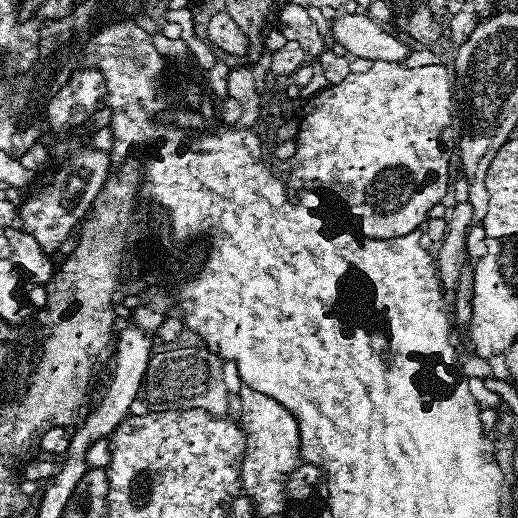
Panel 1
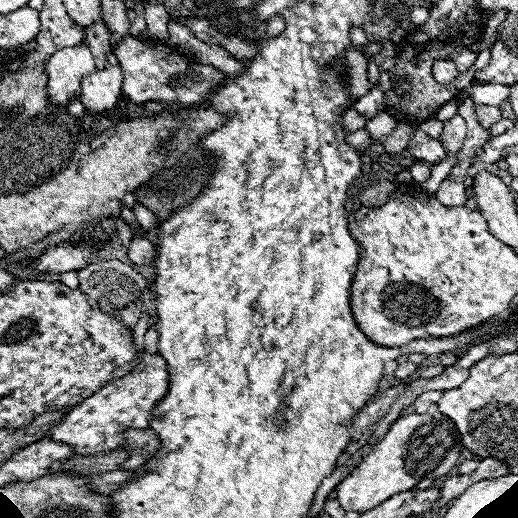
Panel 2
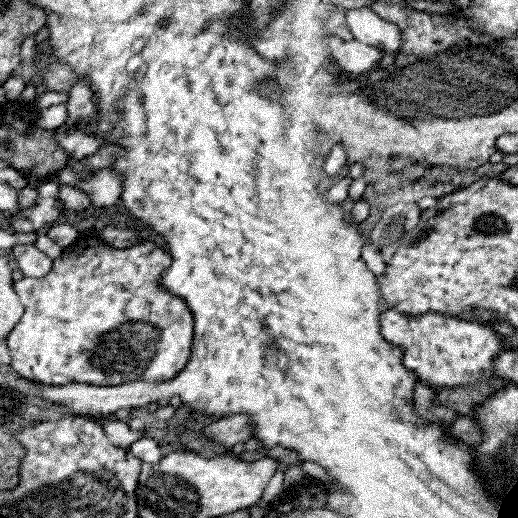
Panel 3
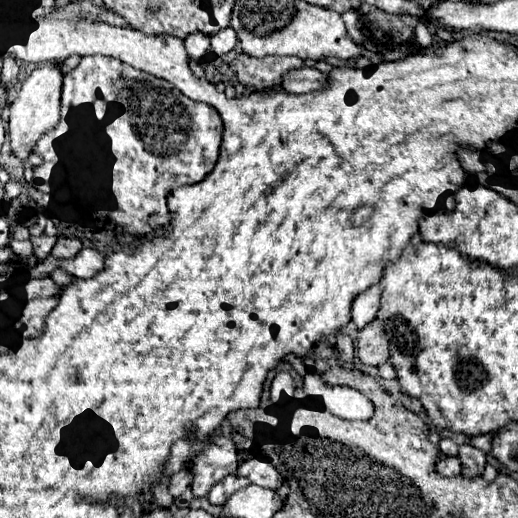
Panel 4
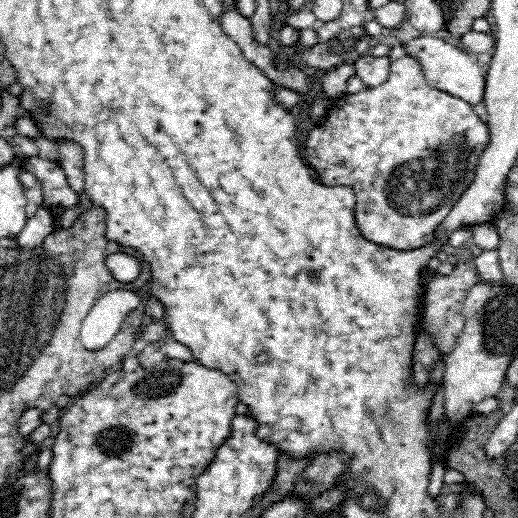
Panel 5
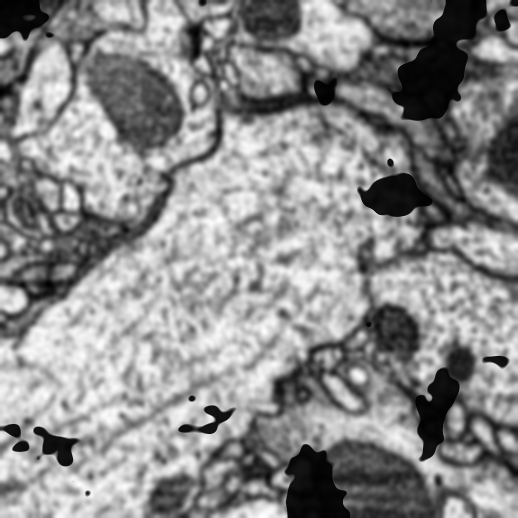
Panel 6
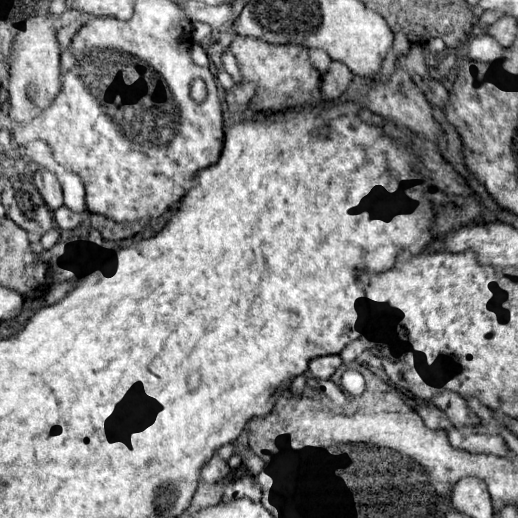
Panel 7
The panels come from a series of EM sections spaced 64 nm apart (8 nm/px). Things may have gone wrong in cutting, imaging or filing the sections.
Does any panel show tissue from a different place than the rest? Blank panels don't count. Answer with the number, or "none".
none

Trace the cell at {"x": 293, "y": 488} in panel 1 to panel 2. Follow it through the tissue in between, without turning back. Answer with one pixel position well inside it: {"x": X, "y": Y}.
{"x": 142, "y": 443}

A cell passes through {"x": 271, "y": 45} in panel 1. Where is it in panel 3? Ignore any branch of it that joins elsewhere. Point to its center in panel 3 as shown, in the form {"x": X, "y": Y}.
{"x": 27, "y": 196}

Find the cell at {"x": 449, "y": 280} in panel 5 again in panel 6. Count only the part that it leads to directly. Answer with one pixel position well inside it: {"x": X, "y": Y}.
{"x": 263, "y": 76}

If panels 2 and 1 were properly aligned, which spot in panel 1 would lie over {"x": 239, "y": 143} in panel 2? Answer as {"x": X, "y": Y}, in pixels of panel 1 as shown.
{"x": 156, "y": 193}

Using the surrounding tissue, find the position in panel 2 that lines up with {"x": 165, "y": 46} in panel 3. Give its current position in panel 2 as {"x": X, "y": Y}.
{"x": 285, "y": 49}

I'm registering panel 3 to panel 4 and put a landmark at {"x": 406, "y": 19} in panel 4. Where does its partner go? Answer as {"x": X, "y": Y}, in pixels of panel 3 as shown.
{"x": 320, "y": 508}

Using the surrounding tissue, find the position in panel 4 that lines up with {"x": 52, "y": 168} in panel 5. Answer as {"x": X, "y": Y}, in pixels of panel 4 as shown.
{"x": 201, "y": 467}

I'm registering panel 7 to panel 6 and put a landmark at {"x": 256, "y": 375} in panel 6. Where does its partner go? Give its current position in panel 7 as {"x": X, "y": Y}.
{"x": 251, "y": 380}

